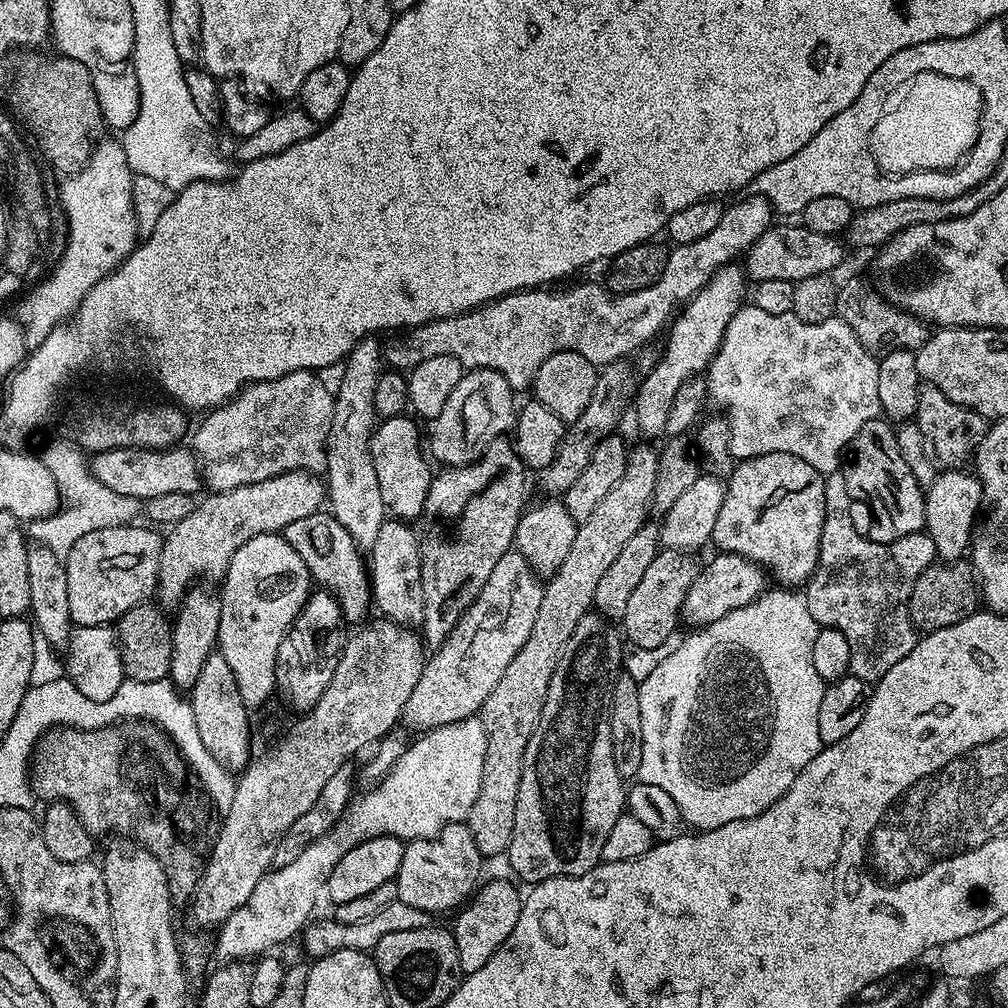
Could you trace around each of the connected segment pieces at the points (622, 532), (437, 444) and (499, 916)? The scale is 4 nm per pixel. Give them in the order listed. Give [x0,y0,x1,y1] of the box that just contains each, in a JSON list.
[[466,447,659,858],[426,368,518,468],[450,880,522,974]]

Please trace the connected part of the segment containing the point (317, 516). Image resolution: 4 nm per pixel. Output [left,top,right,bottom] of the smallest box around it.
[283,510,373,621]

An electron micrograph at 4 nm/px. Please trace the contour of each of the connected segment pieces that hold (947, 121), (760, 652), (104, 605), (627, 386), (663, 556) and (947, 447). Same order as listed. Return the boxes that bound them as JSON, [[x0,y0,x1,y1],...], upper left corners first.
[[870,72,984,174],[639,586,826,830],[63,524,161,625],[539,362,638,494],[622,547,698,648],[914,383,989,470]]

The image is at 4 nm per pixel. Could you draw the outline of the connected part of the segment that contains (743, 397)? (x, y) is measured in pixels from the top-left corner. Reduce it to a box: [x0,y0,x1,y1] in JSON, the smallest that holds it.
[706,306,881,474]

